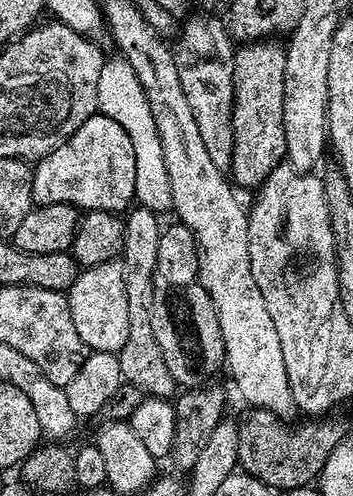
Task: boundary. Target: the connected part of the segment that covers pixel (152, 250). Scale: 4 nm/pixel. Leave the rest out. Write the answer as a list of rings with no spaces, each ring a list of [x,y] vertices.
[[[141,206],[131,207],[125,217],[127,229],[120,259],[124,266],[124,286],[128,289],[128,342],[124,342],[124,346],[116,355],[123,381],[127,385],[130,383],[132,387],[139,388],[146,396],[170,398],[176,392],[174,375],[168,370],[166,355],[156,342],[156,330],[152,330],[156,254],[160,254],[163,230],[163,225],[158,224],[158,220],[159,213]]]

